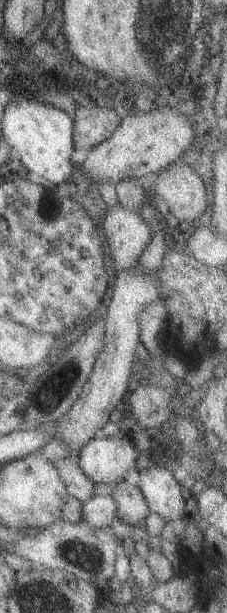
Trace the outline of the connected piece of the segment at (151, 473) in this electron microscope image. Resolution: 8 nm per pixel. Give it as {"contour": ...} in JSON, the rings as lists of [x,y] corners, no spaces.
{"contour":[[[150,467],[138,473],[138,488],[146,501],[149,512],[158,514],[165,524],[181,518],[186,521],[180,486],[165,467]]]}

